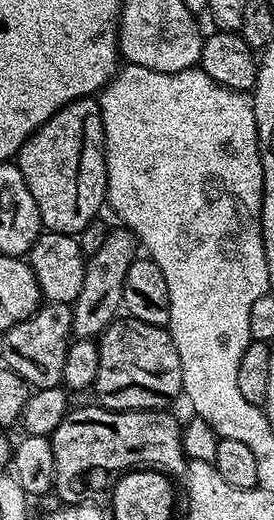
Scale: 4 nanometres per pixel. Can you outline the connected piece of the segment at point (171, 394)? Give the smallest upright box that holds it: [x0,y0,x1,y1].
[92,316,182,410]

